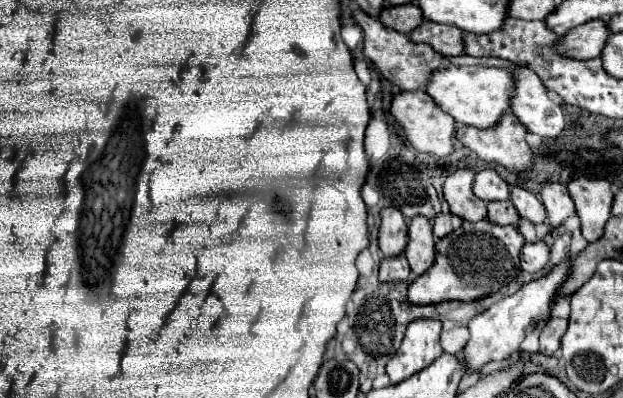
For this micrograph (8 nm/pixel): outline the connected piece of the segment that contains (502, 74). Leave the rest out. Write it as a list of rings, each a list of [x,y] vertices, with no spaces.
[[[449,66],[433,72],[431,84],[427,86],[429,96],[457,122],[475,128],[495,126],[505,112],[511,108],[511,96],[515,90],[515,78],[509,70],[483,68],[483,66]]]

